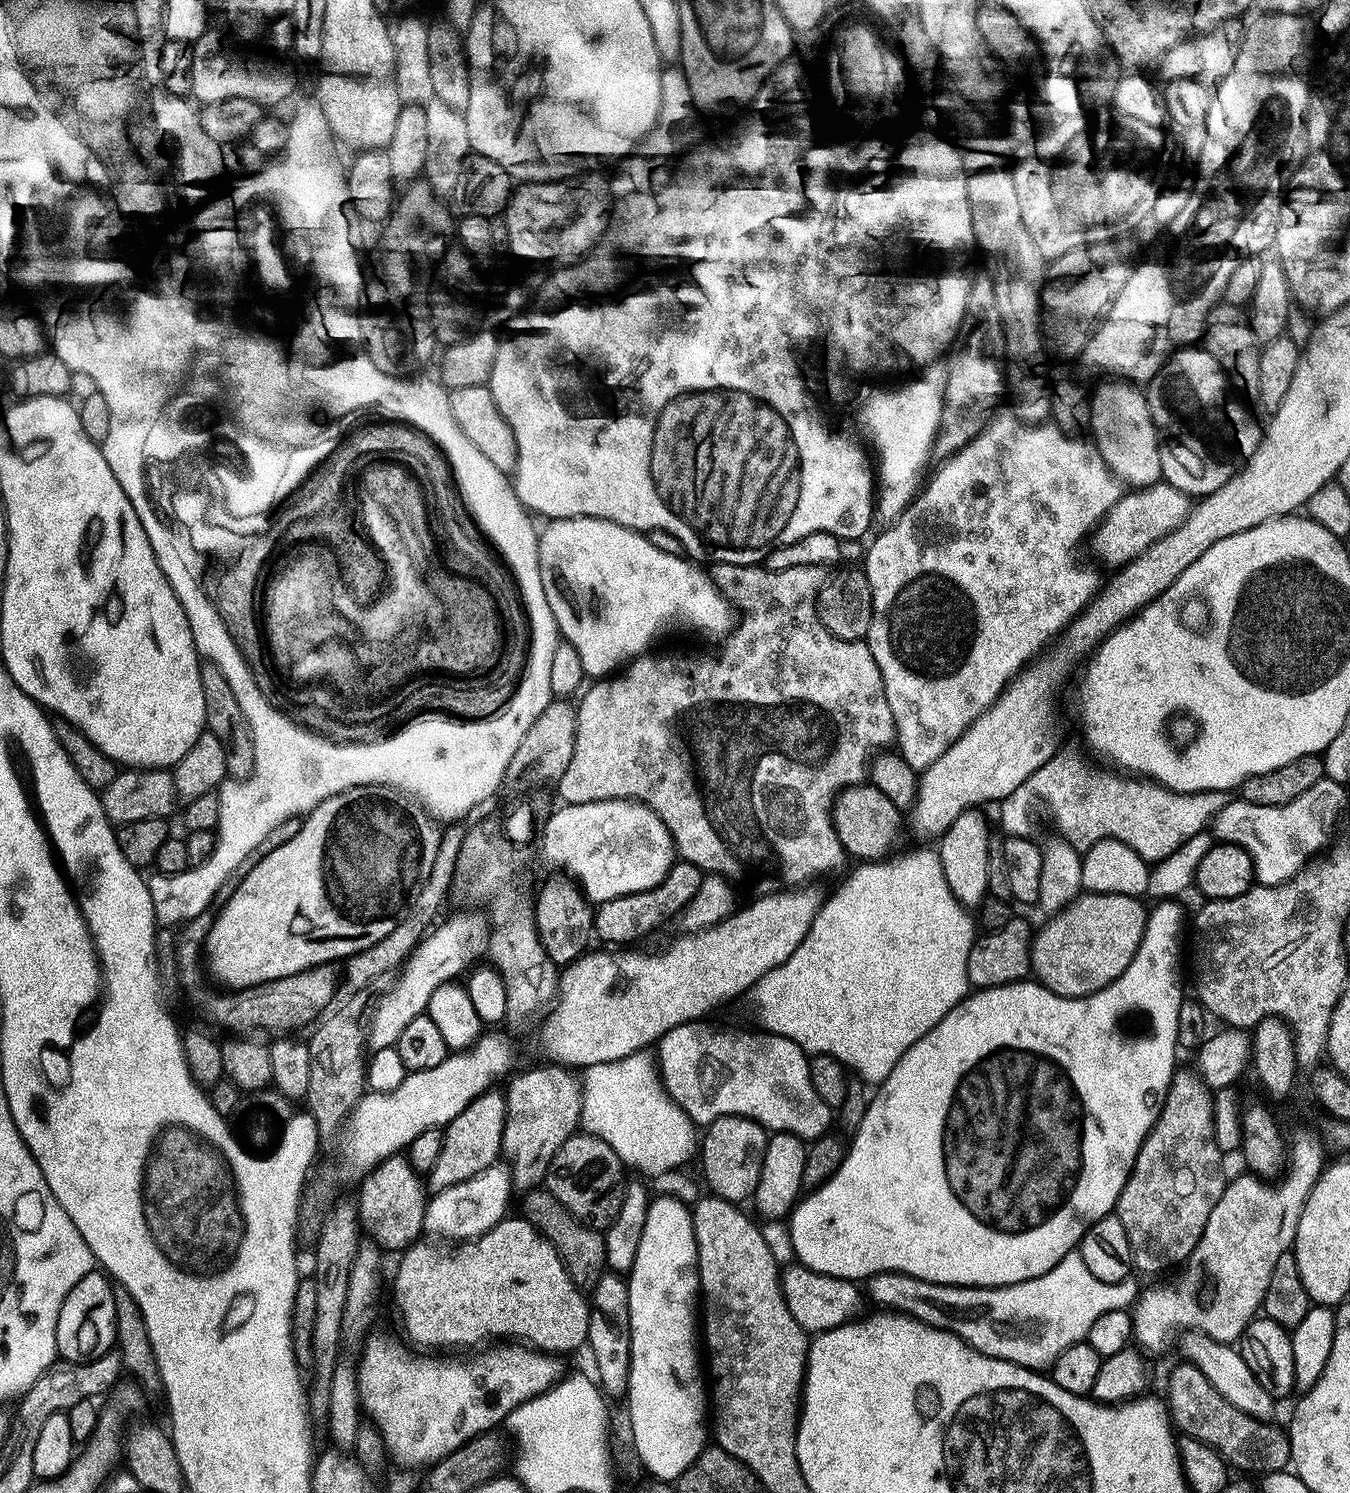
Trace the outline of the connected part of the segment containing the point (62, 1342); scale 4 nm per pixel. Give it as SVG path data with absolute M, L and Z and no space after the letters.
M93 1270L80 1279L78 1286L66 1294L66 1302L62 1302L56 1327L56 1350L61 1361L84 1364L113 1351L115 1343L114 1284L103 1271Z

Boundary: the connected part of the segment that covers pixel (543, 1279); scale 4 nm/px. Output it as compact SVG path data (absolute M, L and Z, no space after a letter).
M505 1218L498 1221L486 1234L476 1237L474 1240L461 1240L459 1242L437 1242L432 1238L421 1238L409 1248L403 1249L399 1257L400 1265L396 1268L396 1308L400 1311L400 1320L408 1331L407 1339L413 1345L424 1350L472 1350L475 1344L483 1345L487 1336L497 1336L500 1342L523 1342L541 1352L553 1354L565 1354L572 1352L575 1348L584 1348L588 1338L588 1327L590 1326L590 1300L581 1289L576 1287L570 1278L566 1266L560 1261L560 1256L554 1250L554 1246L536 1227L523 1218Z

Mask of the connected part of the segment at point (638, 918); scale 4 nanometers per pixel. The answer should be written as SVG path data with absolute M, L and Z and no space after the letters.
M687 862L673 863L668 876L657 888L645 892L635 892L625 896L615 896L613 900L599 905L594 912L594 932L601 936L608 946L628 946L631 940L647 934L651 928L664 924L668 919L679 917L684 907L698 894L702 883L702 869L697 864Z

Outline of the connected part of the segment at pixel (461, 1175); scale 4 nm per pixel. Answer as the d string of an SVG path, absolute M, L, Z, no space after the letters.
M489 1090L483 1092L458 1118L454 1118L443 1129L444 1145L437 1161L426 1176L429 1189L439 1190L458 1186L458 1182L466 1182L466 1178L474 1178L474 1174L482 1174L492 1164L501 1159L502 1134L506 1122L506 1100L503 1091Z

